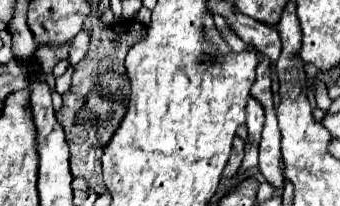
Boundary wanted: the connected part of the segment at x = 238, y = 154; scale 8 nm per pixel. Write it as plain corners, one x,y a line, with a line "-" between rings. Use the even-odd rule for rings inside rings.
235,136
233,138
233,152
231,152
231,158
229,158
227,166
225,166
223,176
233,176
239,170
241,160
243,160
243,154
245,154
245,142
239,136

